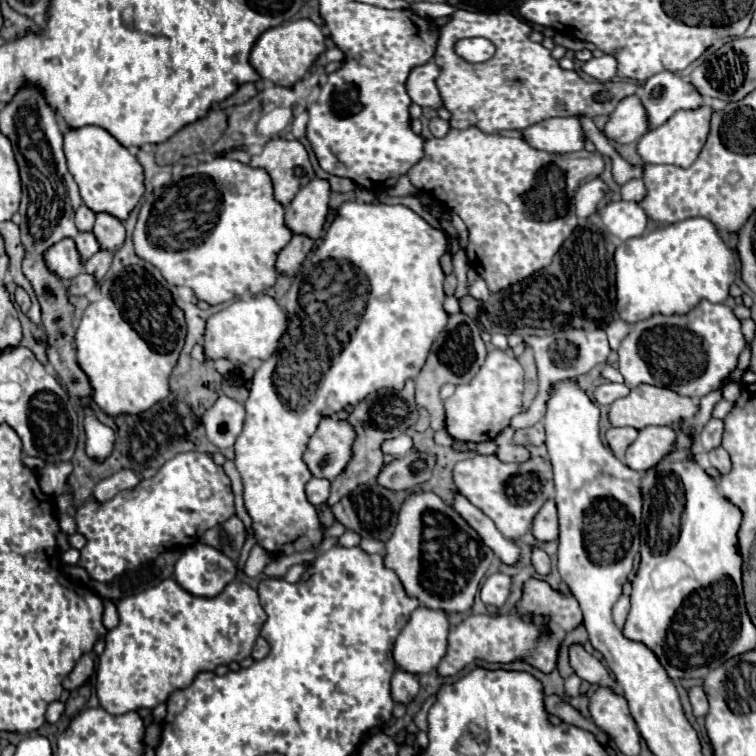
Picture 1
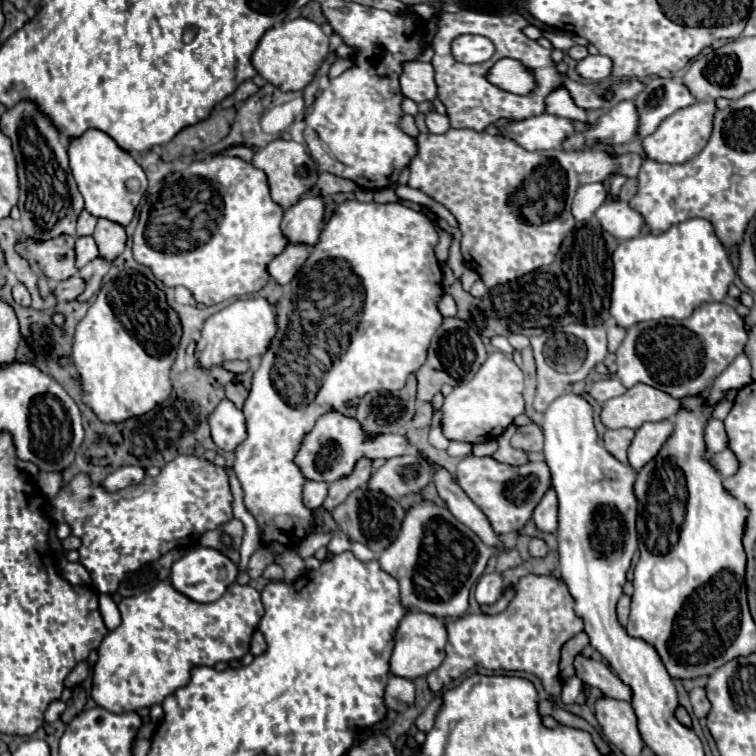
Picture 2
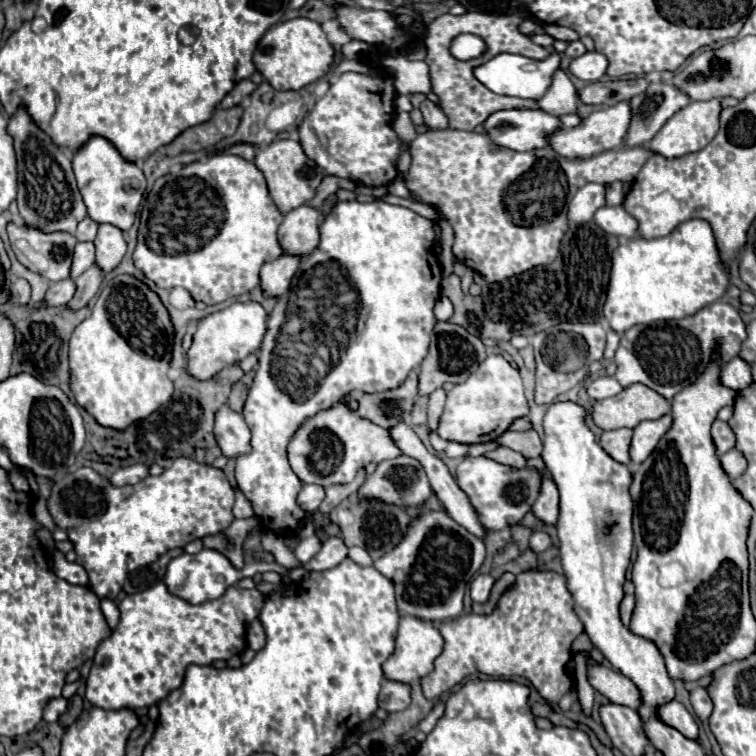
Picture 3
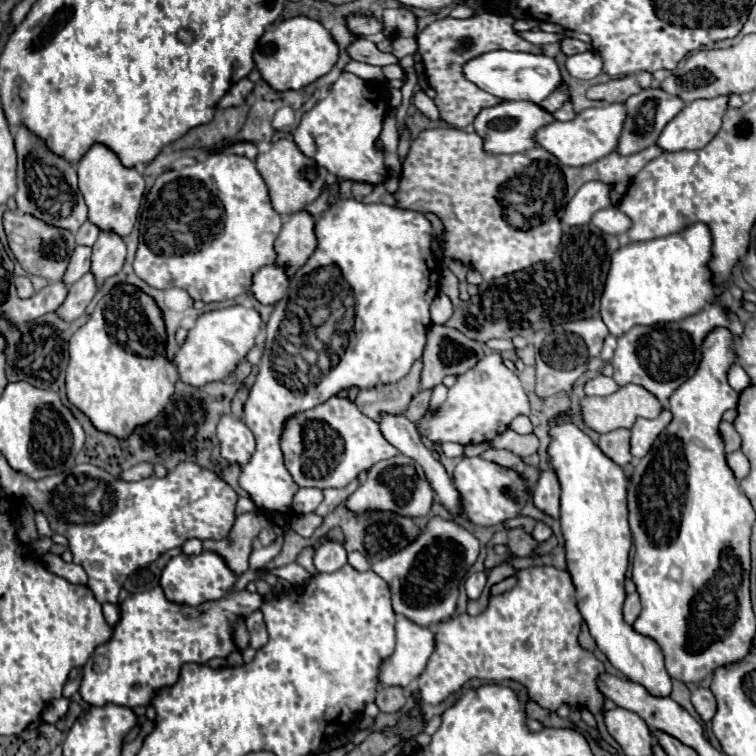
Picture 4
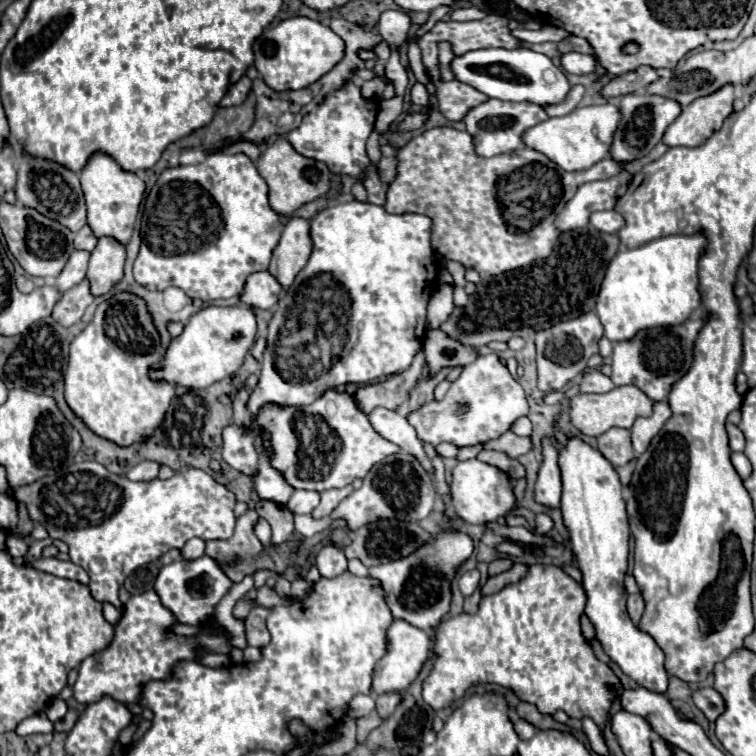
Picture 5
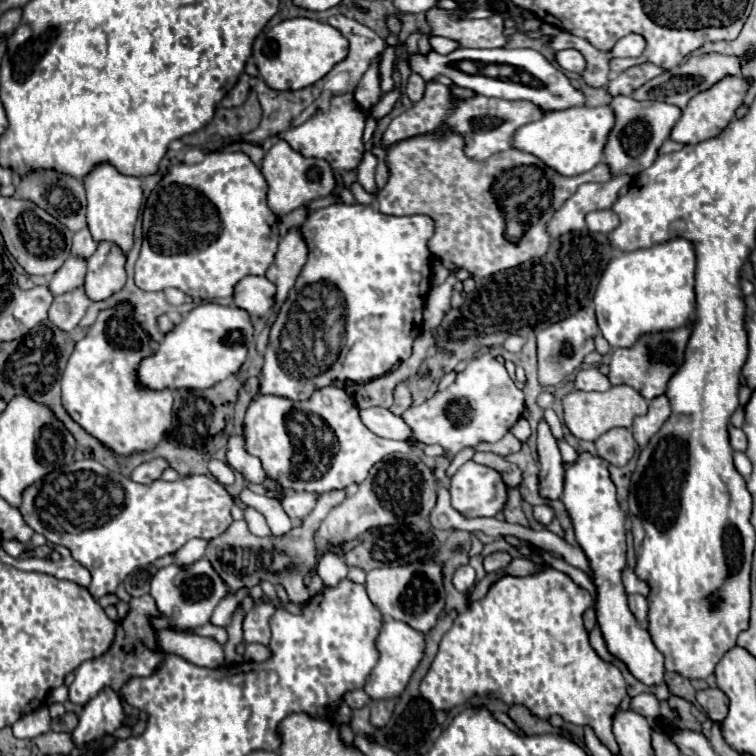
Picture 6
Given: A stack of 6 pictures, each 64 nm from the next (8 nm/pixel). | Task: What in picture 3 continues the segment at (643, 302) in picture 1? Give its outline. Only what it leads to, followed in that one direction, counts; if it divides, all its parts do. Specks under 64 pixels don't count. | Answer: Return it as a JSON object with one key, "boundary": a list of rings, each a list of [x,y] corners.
{"boundary":[[[694,218],[664,238],[646,240],[638,236],[616,248],[604,316],[618,334],[636,324],[678,320],[716,302],[726,292],[728,282],[728,268],[720,258],[710,224]]]}

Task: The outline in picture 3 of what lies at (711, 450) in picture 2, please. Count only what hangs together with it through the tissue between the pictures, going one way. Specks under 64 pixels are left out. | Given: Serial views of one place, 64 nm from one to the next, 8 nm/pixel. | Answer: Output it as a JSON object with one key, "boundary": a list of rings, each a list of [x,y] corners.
{"boundary":[[[714,420],[710,432],[712,432],[712,442],[716,444],[716,454],[718,454],[718,456],[722,456],[722,454],[728,452],[730,448],[734,448],[736,438],[734,438],[734,434],[732,434],[732,430],[730,430],[730,426],[728,426],[726,422]]]}

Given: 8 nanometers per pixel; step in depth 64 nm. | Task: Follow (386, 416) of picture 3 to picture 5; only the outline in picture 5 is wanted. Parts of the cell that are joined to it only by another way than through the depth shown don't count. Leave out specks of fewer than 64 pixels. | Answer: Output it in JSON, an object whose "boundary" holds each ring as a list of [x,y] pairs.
{"boundary":[[[420,350],[412,362],[412,366],[404,374],[360,388],[354,396],[358,408],[366,414],[370,414],[378,406],[384,406],[388,410],[400,408],[408,400],[410,390],[416,386],[418,378],[422,376],[422,368],[424,368],[424,352]]]}

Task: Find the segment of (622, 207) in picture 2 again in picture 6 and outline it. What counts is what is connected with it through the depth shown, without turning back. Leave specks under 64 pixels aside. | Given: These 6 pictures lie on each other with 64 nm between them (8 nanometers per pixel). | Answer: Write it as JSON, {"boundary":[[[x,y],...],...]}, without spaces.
{"boundary":[[[598,210],[598,212],[590,212],[586,216],[586,224],[592,232],[610,234],[620,224],[620,218],[612,210]]]}

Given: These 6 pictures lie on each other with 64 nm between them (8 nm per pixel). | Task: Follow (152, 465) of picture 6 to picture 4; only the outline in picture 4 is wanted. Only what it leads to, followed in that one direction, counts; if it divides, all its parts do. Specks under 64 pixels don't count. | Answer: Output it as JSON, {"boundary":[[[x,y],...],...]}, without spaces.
{"boundary":[[[136,464],[136,466],[128,468],[128,472],[122,472],[118,478],[126,480],[126,482],[138,482],[148,476],[152,476],[152,464]]]}

